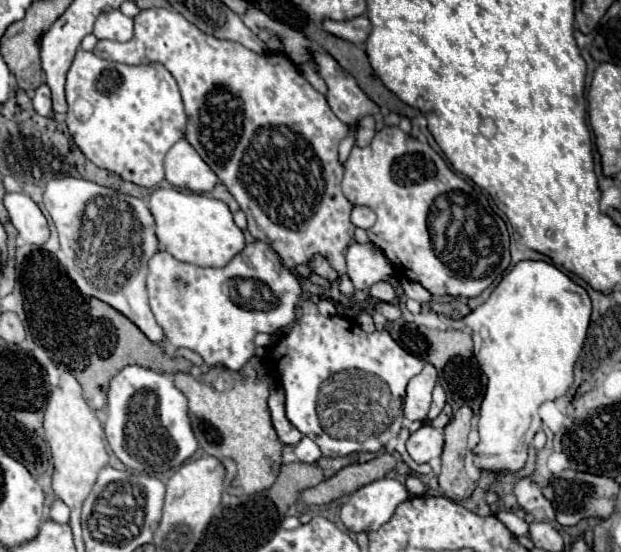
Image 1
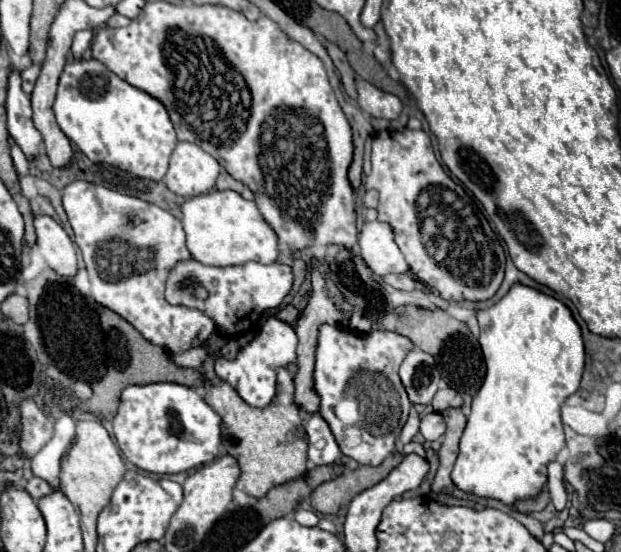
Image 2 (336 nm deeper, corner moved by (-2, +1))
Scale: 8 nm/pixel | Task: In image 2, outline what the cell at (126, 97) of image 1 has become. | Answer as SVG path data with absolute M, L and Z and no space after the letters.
M69 59L53 105L61 131L95 163L109 163L135 177L161 181L177 145L175 129L165 105L111 73L101 61Z

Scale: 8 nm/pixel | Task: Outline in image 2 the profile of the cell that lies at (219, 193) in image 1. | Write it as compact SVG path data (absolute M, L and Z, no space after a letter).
M221 171L219 179L217 179L217 189L231 189L231 191L241 193L245 189L245 185L239 183L239 181L235 181L227 171Z

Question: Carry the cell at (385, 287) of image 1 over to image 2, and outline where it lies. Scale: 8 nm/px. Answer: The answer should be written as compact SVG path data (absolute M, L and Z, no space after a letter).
M385 275L383 281L395 289L401 289L401 291L413 291L415 289L415 279L411 275Z

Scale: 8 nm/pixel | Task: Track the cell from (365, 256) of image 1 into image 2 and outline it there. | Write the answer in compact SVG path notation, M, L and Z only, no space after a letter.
M363 223L359 233L359 253L367 267L379 277L385 277L387 273L409 271L409 265L405 263L399 247L395 245L393 231L387 223Z

